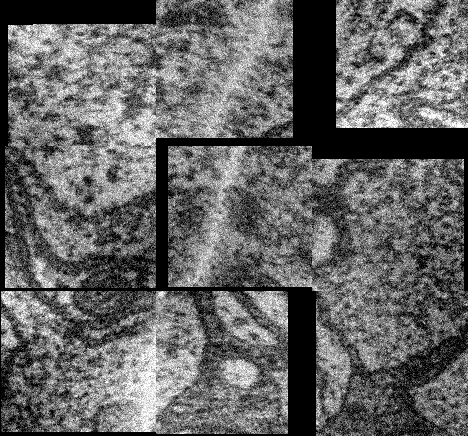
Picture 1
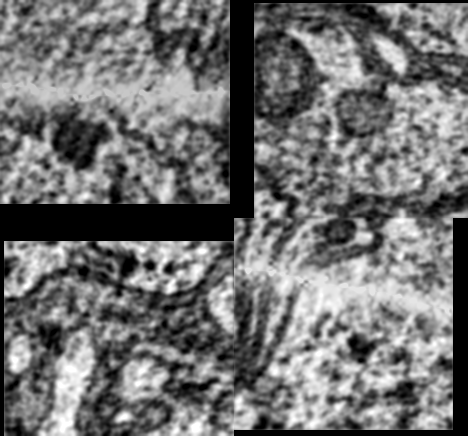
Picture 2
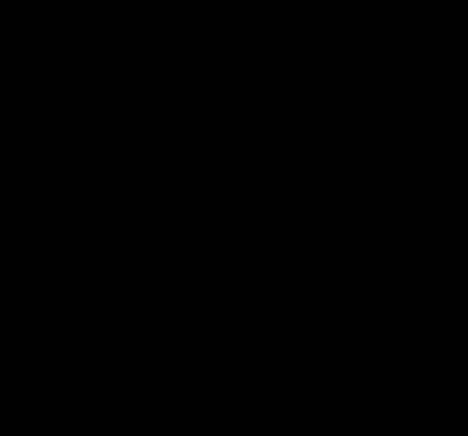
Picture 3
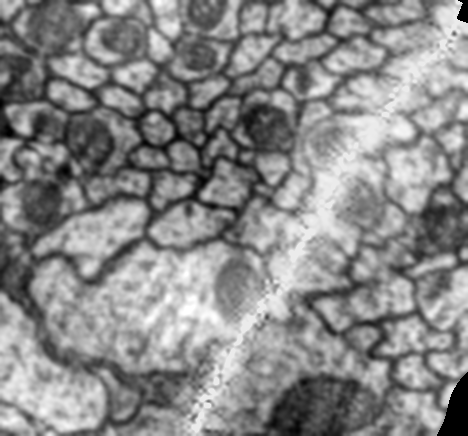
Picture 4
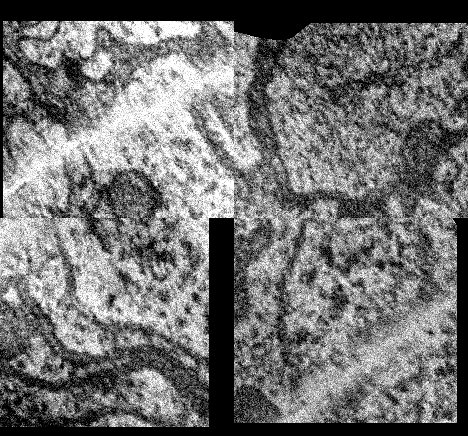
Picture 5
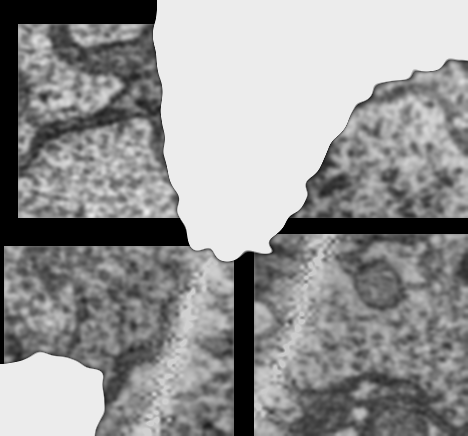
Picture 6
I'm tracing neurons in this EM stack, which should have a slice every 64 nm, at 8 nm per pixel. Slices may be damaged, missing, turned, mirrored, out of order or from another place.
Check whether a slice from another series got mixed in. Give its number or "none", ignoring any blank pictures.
4

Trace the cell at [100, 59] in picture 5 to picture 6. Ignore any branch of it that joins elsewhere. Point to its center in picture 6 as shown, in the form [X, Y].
[258, 316]

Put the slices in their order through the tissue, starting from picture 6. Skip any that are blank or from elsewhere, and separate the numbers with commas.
6, 5, 1, 2

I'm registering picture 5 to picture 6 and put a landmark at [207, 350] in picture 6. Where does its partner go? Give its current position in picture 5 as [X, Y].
[291, 329]

